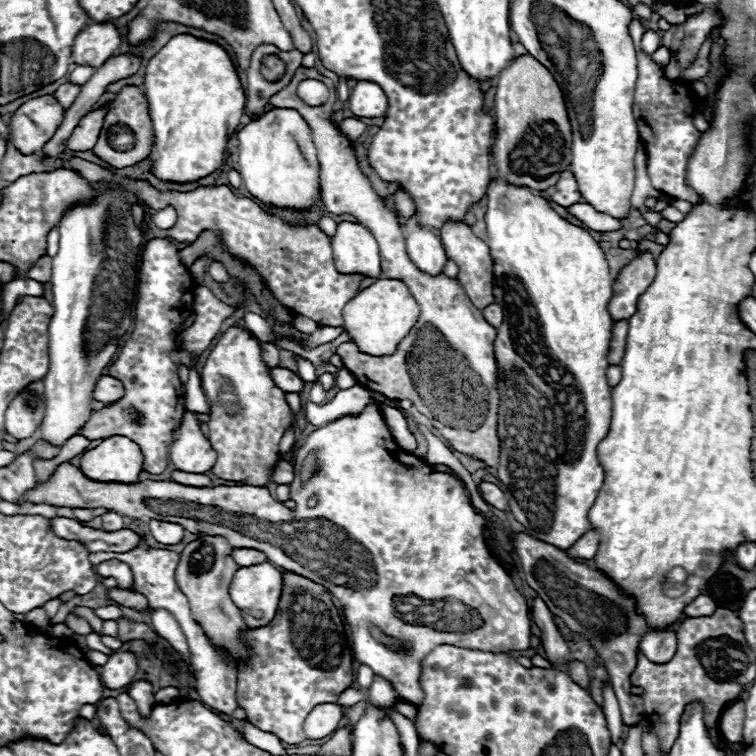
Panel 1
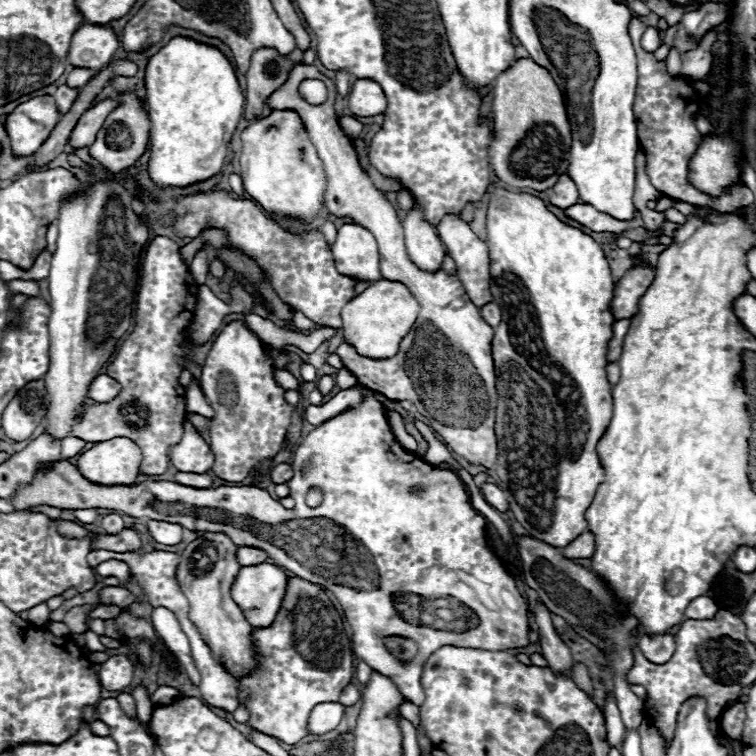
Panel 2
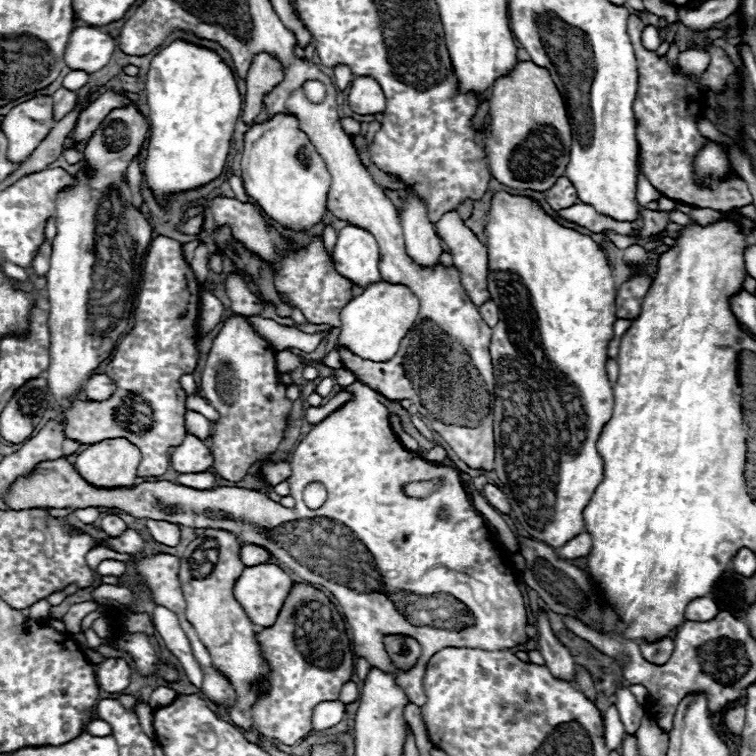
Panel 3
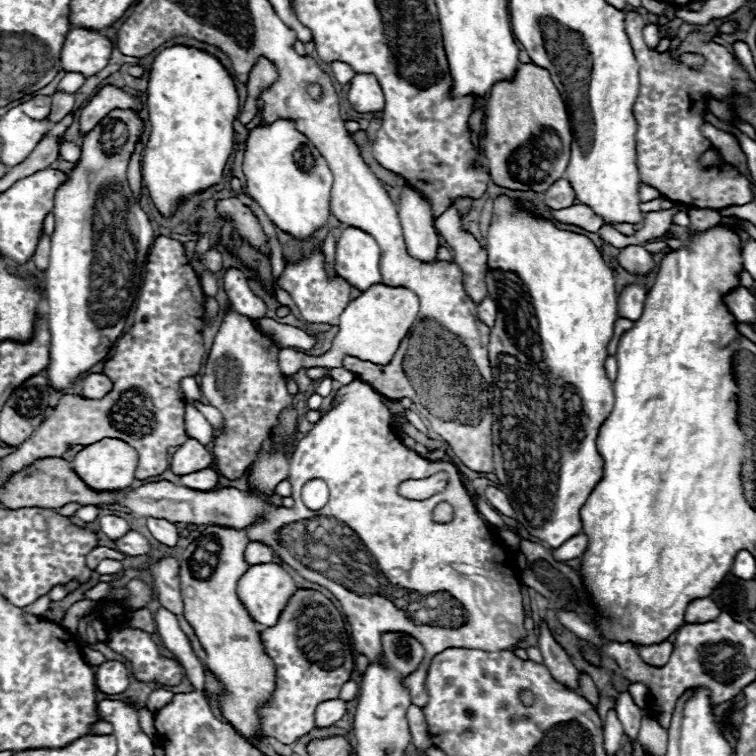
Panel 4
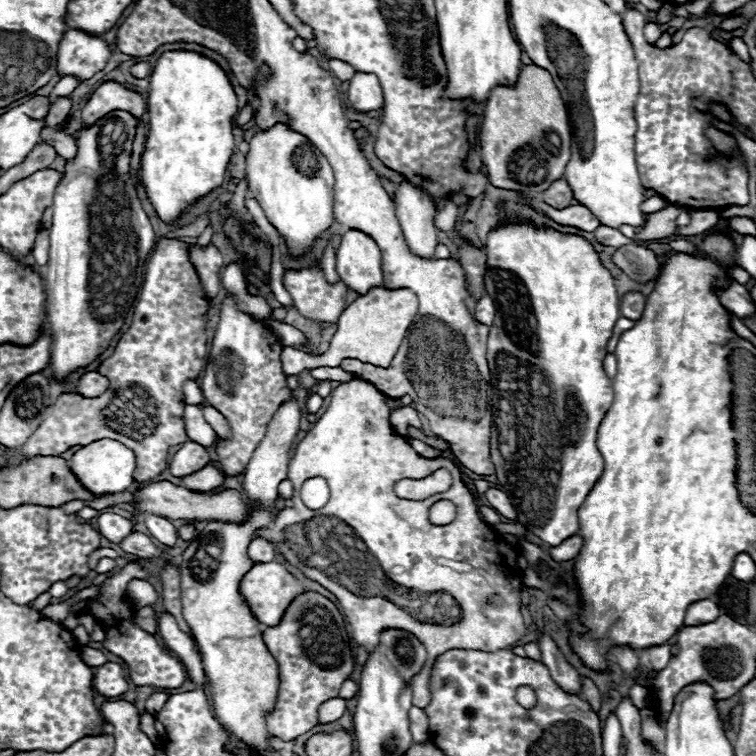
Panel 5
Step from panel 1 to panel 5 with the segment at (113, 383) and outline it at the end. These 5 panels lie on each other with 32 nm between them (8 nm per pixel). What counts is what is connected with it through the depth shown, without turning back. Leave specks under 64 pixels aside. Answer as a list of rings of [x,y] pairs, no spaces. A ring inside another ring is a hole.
[[[84,372],[76,382],[76,390],[88,398],[102,394],[106,388],[108,388],[108,380],[98,372]]]

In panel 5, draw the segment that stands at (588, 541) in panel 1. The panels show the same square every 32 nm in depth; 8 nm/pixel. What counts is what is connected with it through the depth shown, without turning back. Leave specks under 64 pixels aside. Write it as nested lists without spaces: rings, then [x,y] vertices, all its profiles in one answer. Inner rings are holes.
[[[572,536],[572,538],[564,540],[564,542],[558,544],[558,546],[550,546],[550,548],[548,548],[548,554],[550,554],[552,560],[564,562],[564,560],[576,558],[578,552],[580,552],[580,548],[582,548],[582,538],[580,538],[580,536]]]

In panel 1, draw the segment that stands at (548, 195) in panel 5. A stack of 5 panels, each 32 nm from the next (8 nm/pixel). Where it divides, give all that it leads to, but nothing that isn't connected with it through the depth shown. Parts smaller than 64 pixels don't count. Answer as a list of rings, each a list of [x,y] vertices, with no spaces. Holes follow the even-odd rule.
[[[564,170],[560,174],[560,180],[554,184],[554,188],[550,192],[550,200],[564,208],[568,208],[580,200],[580,190],[578,190],[578,184],[570,170]]]

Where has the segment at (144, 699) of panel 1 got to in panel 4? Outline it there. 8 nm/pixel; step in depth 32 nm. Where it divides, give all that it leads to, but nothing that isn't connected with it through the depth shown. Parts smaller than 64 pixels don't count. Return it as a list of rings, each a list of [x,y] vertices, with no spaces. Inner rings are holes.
[[[142,708],[142,710],[138,710],[138,716],[140,716],[142,732],[148,734],[152,742],[158,742],[158,734],[156,734],[156,728],[154,728],[154,714],[148,708]]]

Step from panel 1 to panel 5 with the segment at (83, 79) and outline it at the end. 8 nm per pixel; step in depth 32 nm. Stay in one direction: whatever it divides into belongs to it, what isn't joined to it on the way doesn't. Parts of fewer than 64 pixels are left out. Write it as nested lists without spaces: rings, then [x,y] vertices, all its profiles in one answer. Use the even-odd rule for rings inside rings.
[[[64,76],[64,78],[60,78],[60,82],[54,86],[54,90],[52,90],[52,92],[50,92],[50,96],[48,96],[50,104],[54,104],[54,102],[56,102],[56,98],[70,96],[70,92],[74,92],[74,88],[76,88],[78,84],[80,84],[80,82],[78,82],[76,78],[72,78],[72,76]]]

